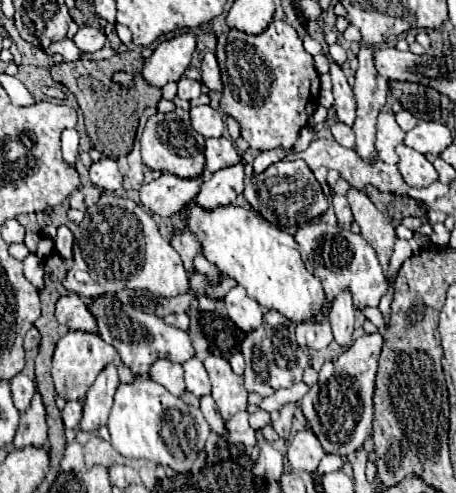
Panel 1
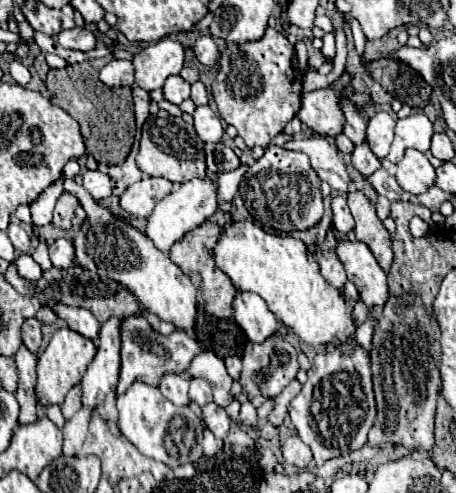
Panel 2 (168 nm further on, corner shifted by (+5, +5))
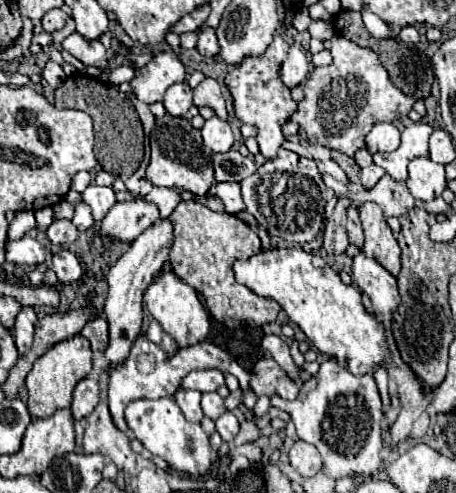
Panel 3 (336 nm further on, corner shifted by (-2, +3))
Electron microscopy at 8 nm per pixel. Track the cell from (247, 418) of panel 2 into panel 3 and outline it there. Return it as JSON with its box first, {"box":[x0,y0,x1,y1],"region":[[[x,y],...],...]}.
{"box":[108,335,257,431],"region":[[[139,335],[137,341],[133,343],[133,349],[127,357],[127,361],[119,367],[119,369],[113,369],[109,373],[108,384],[108,405],[111,415],[113,415],[113,421],[115,425],[121,429],[121,431],[127,431],[127,425],[123,421],[123,411],[127,407],[129,401],[133,399],[139,399],[139,397],[151,397],[151,399],[159,399],[159,397],[173,397],[175,389],[181,387],[181,381],[183,377],[189,373],[189,371],[195,371],[195,369],[209,369],[209,367],[215,367],[215,369],[221,369],[223,373],[231,373],[239,379],[239,385],[243,389],[243,405],[251,411],[257,397],[253,391],[249,391],[249,373],[231,357],[227,355],[225,351],[221,351],[217,345],[209,343],[209,341],[201,341],[201,343],[195,343],[195,345],[187,345],[187,347],[179,347],[175,351],[175,355],[165,355],[165,351],[155,345],[153,341],[147,339],[147,335]]]}

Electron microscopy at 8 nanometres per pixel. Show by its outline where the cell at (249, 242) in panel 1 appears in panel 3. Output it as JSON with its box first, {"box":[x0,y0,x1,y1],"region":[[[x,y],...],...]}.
{"box":[233,247,389,375],"region":[[[287,247],[287,249],[263,249],[249,259],[235,259],[233,263],[235,279],[243,285],[247,285],[255,295],[273,299],[281,305],[281,309],[287,313],[287,317],[301,327],[301,331],[307,335],[307,339],[321,351],[331,357],[335,357],[339,363],[347,365],[347,369],[355,375],[373,373],[375,365],[381,365],[385,357],[389,355],[389,349],[385,345],[385,333],[383,327],[377,323],[373,315],[367,315],[361,305],[361,293],[345,285],[337,271],[333,271],[319,255],[307,253],[301,247]]]}

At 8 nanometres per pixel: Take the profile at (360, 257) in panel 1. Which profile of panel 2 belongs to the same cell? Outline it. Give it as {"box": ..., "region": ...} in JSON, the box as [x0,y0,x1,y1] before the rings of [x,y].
{"box":[338,239,388,307],"region":[[[338,239],[338,257],[346,267],[348,281],[352,281],[368,307],[384,305],[388,301],[386,273],[376,263],[372,251],[360,243],[350,243],[348,239]]]}

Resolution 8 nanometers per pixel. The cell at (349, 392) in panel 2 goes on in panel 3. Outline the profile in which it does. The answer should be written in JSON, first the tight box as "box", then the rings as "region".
{"box":[271,359,383,477],"region":[[[335,359],[321,363],[319,373],[301,385],[295,401],[273,397],[271,405],[289,413],[297,427],[299,439],[317,447],[323,455],[323,471],[329,477],[343,475],[373,475],[379,471],[383,441],[381,441],[381,399],[373,375],[353,375]]]}

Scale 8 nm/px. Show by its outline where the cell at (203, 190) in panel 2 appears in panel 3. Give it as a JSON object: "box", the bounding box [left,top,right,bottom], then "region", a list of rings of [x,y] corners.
{"box":[105,217,173,369],"region":[[[159,217],[151,227],[147,227],[131,245],[131,249],[109,269],[109,297],[105,301],[105,317],[109,323],[109,347],[105,349],[105,357],[109,361],[109,369],[119,367],[129,351],[133,341],[141,331],[143,317],[143,291],[151,283],[151,279],[161,271],[161,267],[169,261],[169,249],[173,243],[173,221],[169,217]]]}

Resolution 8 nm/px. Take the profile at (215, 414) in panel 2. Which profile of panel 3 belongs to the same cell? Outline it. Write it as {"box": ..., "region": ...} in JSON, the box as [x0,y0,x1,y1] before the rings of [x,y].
{"box":[215,411,239,441],"region":[[[225,411],[221,417],[217,417],[217,421],[215,421],[215,425],[217,425],[217,433],[223,437],[223,441],[233,441],[235,439],[235,435],[239,433],[239,421],[237,421],[237,417],[231,413],[231,411]]]}

